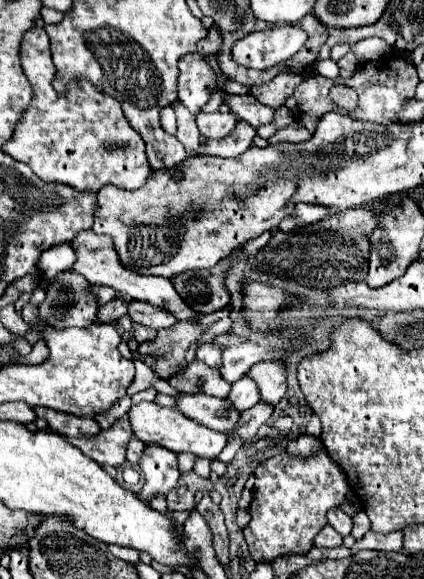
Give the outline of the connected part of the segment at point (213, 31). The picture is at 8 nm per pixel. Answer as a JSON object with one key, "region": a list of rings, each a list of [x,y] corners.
{"region":[[[211,27],[209,29],[209,33],[207,33],[207,37],[203,39],[203,41],[199,41],[199,45],[197,45],[197,51],[205,57],[207,53],[217,53],[219,51],[219,47],[221,47],[221,37],[219,37],[219,31],[217,31],[217,27]]]}

